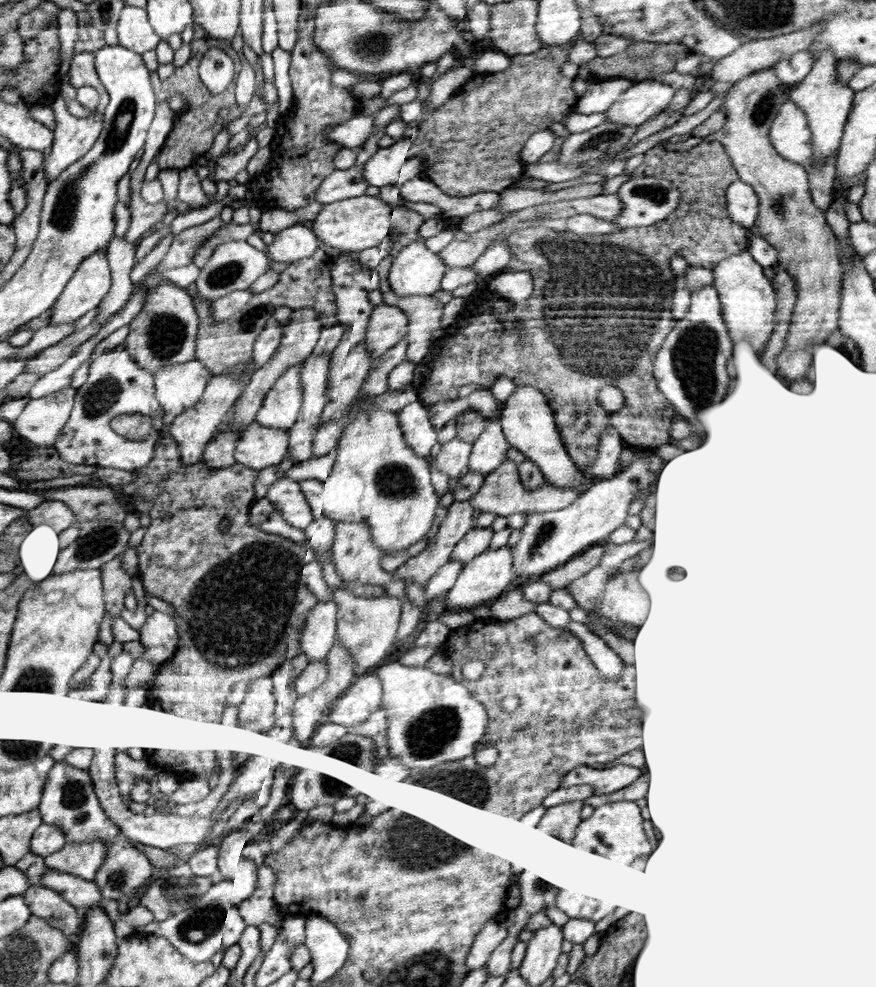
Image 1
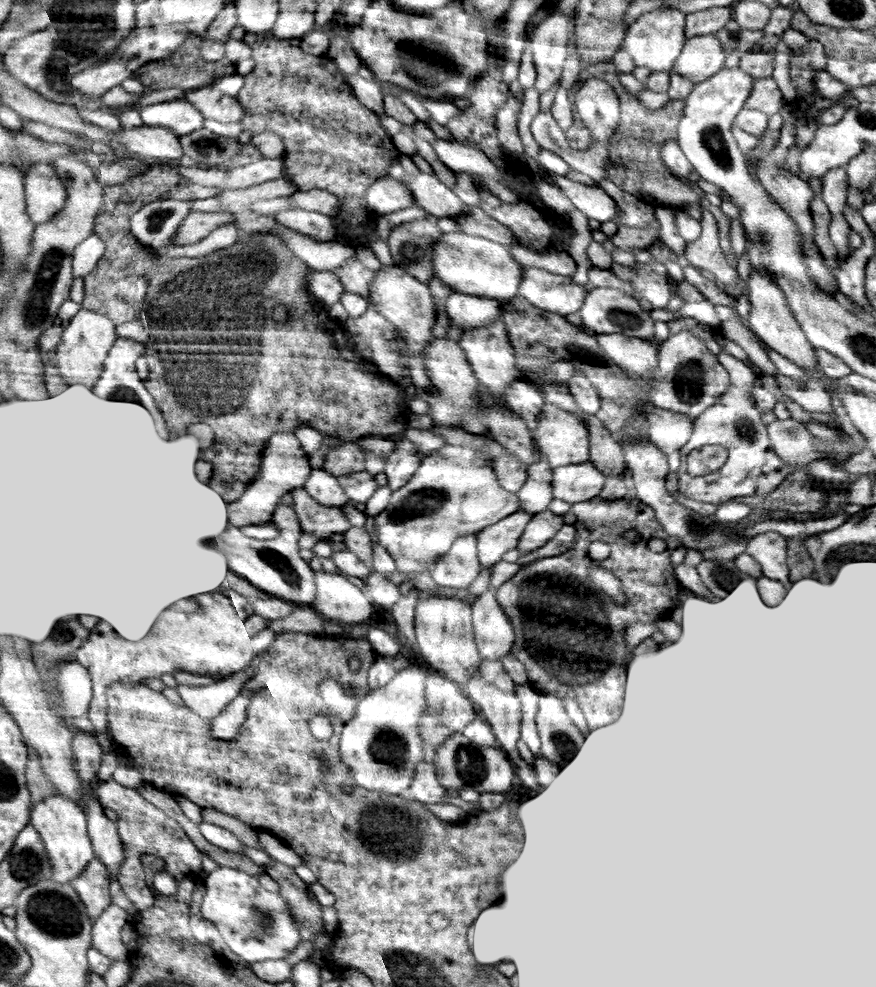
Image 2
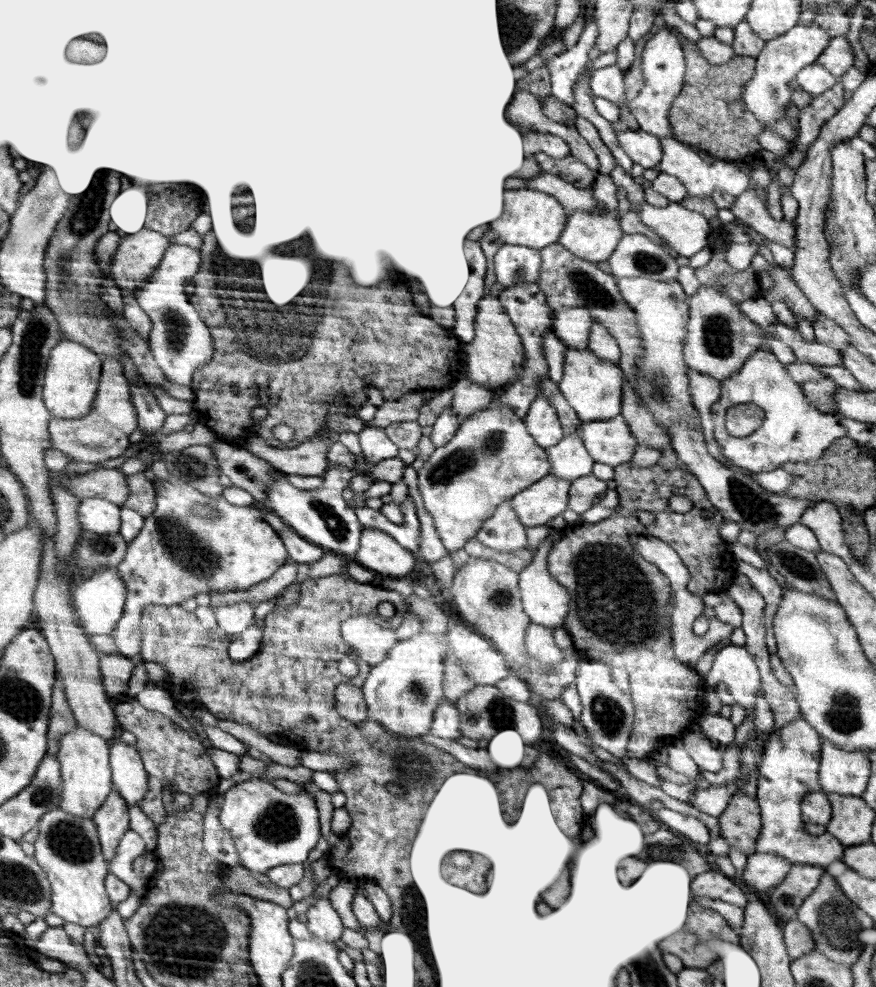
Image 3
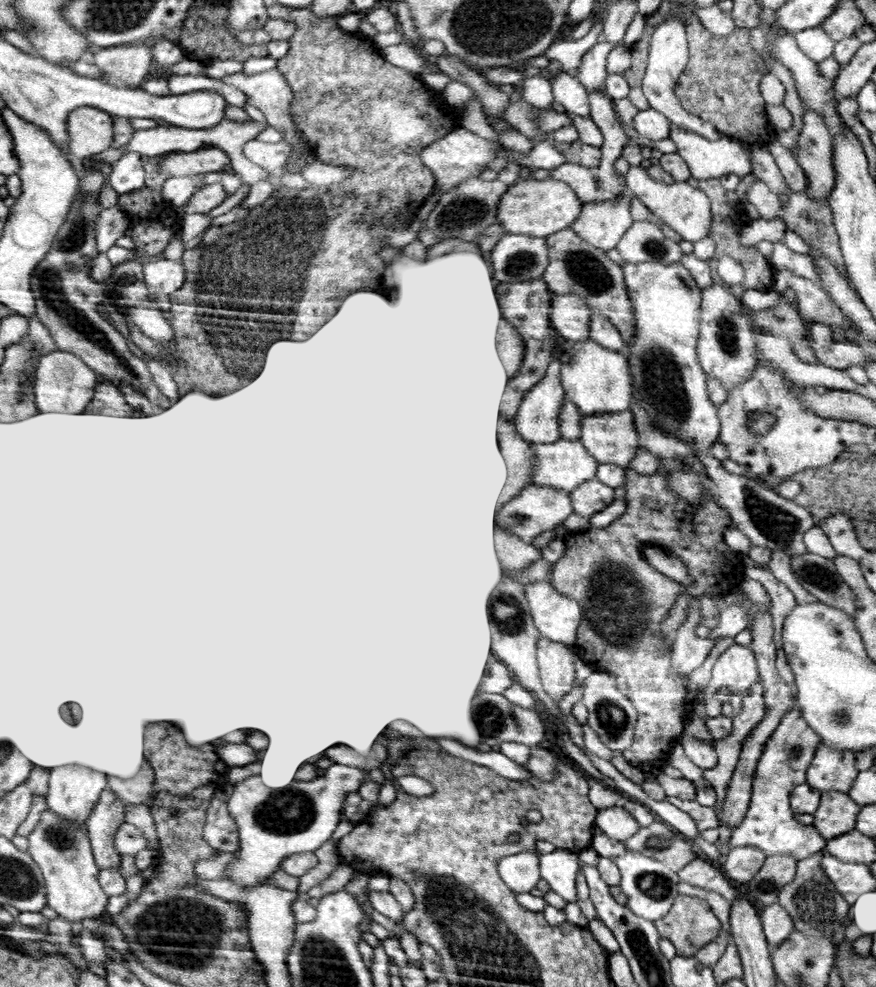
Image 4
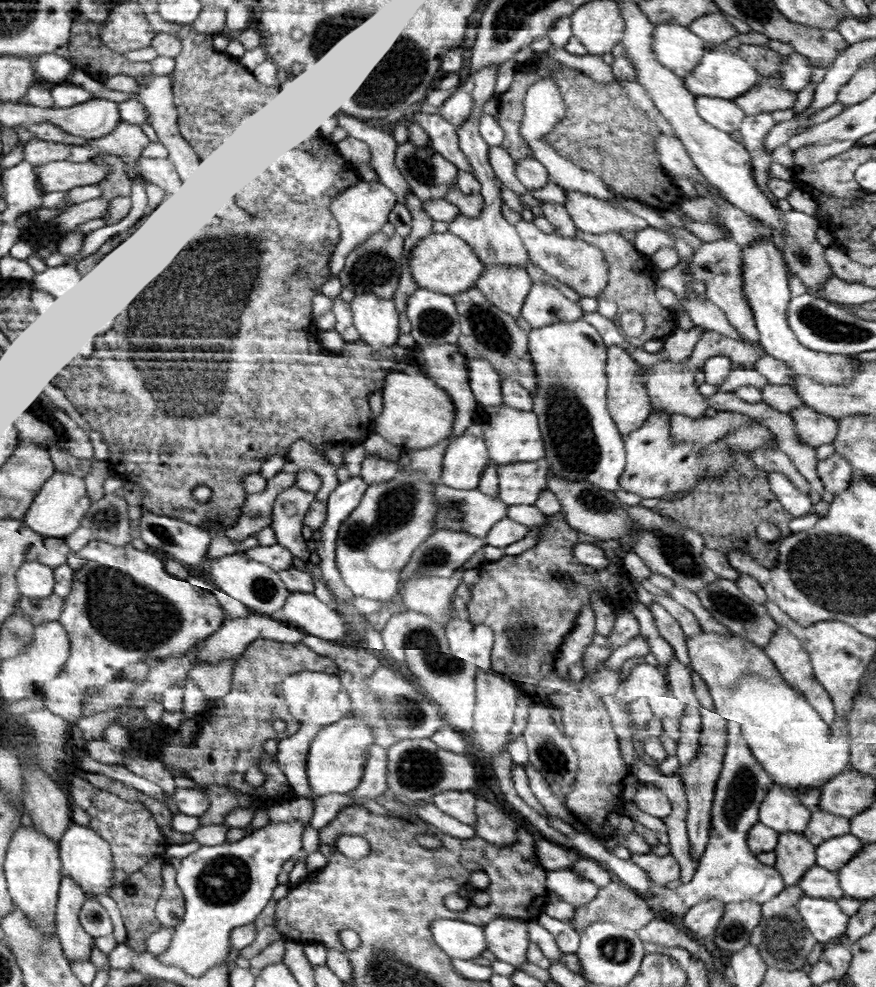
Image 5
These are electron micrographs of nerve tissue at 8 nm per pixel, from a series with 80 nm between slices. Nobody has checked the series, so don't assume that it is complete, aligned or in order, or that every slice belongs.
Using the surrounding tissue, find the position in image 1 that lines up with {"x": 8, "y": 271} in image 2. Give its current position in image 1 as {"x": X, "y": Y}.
{"x": 822, "y": 211}

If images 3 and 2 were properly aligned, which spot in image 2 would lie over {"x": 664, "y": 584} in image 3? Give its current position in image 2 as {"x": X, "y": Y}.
{"x": 609, "y": 610}

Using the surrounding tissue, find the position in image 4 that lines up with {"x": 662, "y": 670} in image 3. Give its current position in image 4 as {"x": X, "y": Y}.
{"x": 666, "y": 676}

